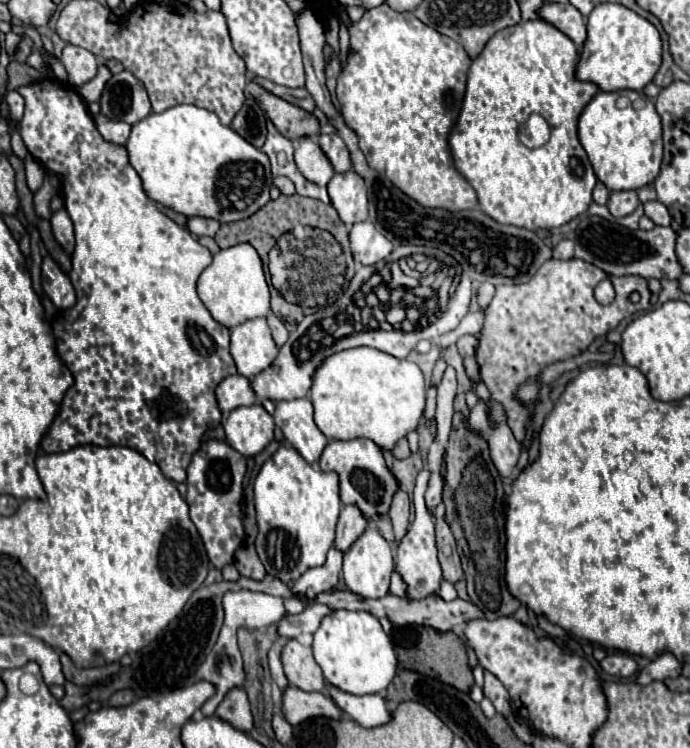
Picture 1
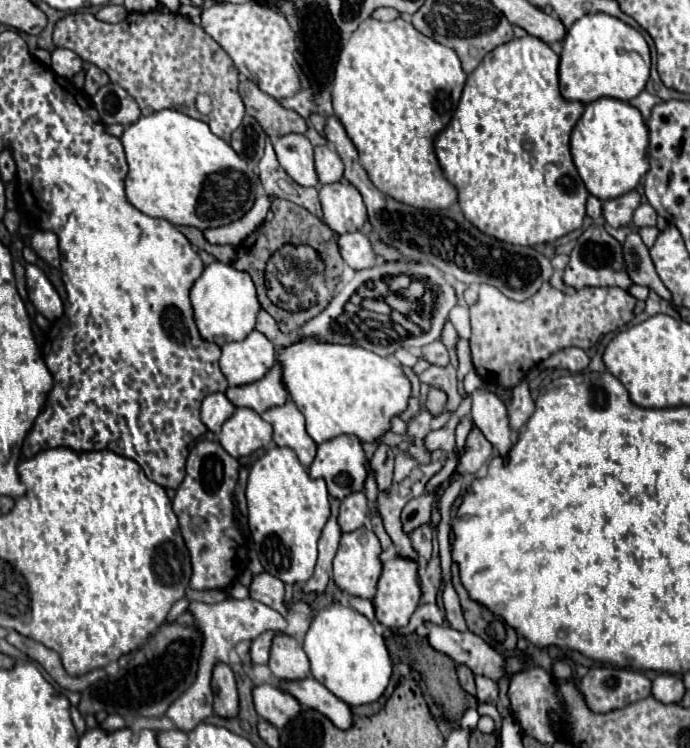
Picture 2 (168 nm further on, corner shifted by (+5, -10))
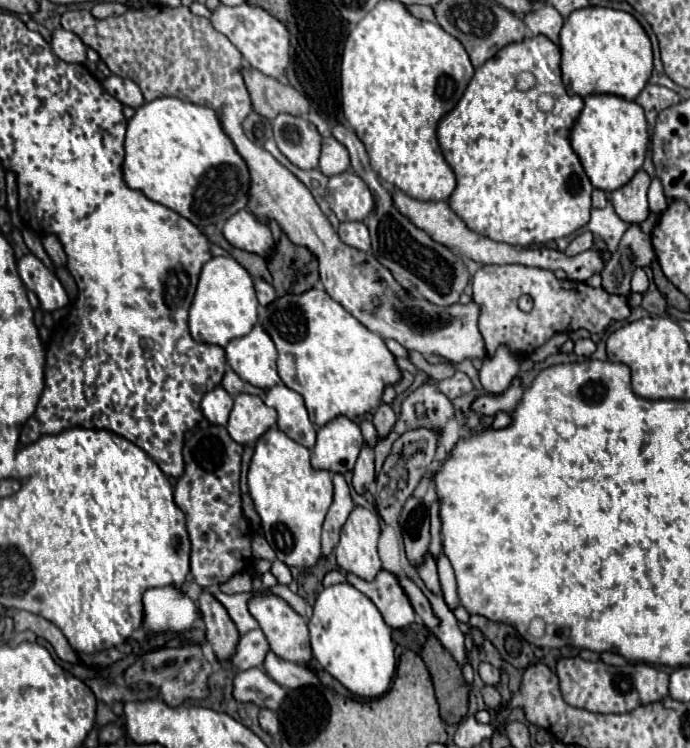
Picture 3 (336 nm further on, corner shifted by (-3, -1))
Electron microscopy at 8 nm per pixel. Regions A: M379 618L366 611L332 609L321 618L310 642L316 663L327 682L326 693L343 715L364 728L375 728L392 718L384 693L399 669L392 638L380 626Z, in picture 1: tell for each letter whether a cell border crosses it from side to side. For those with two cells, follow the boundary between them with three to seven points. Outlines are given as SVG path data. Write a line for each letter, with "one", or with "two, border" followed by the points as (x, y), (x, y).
A: two, border (328, 684), (335, 685), (354, 694), (383, 694)

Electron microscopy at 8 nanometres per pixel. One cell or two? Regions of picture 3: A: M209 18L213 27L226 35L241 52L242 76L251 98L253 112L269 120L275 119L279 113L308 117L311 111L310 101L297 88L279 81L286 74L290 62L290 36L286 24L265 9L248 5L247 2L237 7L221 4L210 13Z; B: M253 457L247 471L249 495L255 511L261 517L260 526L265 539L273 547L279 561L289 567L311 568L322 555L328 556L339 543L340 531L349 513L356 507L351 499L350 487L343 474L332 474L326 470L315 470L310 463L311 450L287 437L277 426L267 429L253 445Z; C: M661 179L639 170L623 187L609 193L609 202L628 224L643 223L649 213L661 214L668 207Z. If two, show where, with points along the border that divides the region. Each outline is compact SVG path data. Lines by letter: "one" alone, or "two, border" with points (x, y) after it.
A: two, border (243, 61), (261, 71), (278, 79)
B: two, border (332, 474), (333, 493), (321, 525), (321, 552), (323, 554)
C: two, border (652, 178), (647, 189), (647, 203), (650, 212)

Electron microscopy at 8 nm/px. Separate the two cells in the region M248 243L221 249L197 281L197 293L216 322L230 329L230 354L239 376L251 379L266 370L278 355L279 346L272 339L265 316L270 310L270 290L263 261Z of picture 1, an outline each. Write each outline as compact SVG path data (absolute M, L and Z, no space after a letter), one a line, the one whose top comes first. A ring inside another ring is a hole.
M248 243L221 249L213 262L203 270L197 281L197 293L216 322L230 329L253 320L265 318L270 310L270 290L264 275L263 261Z
M253 318L231 328L230 354L239 376L251 379L266 370L278 355L279 346L272 339L265 318Z

